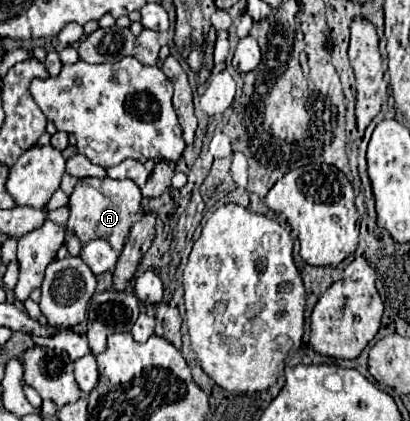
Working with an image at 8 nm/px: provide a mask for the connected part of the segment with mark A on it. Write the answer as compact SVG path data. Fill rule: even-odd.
M79 179L71 197L69 197L69 221L65 225L67 233L75 233L81 245L87 245L93 239L105 239L115 251L123 249L123 243L133 227L137 213L141 211L141 191L131 179Z

